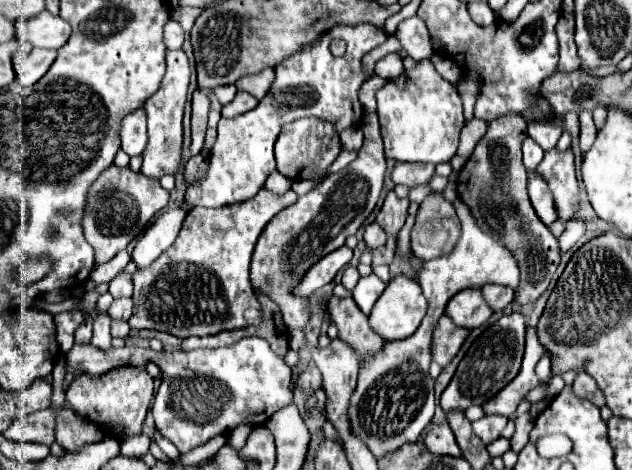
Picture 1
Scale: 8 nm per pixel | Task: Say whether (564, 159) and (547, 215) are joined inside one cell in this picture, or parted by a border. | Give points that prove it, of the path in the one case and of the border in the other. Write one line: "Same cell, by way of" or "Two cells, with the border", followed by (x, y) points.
Two cells, with the border (536, 171), (536, 174), (544, 180), (554, 195), (559, 218)

